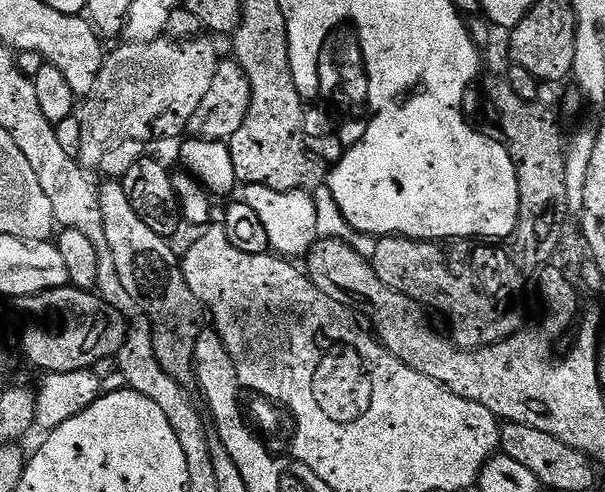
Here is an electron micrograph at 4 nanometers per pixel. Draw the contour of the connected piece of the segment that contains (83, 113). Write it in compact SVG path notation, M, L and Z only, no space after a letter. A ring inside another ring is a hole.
M161 38L152 40L148 44L134 44L131 42L121 43L121 48L116 48L107 53L104 57L104 65L98 74L98 82L94 82L94 90L90 92L87 98L79 105L78 115L80 125L82 126L82 146L78 163L85 170L96 170L100 167L100 159L106 150L114 150L114 146L119 146L121 142L130 142L131 140L143 140L151 142L156 140L172 140L175 136L183 137L185 135L190 118L194 118L194 110L198 110L198 105L202 103L202 98L209 92L210 85L214 79L214 70L218 67L221 61L219 55L216 56L216 48L210 41L205 38L193 38L190 40L173 40L171 38Z

